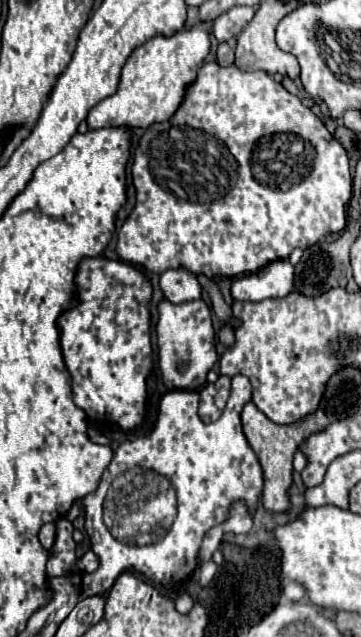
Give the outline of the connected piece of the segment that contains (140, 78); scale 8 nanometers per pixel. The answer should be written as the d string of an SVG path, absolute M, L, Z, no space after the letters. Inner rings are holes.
M198 22L192 30L180 30L170 38L154 38L132 52L122 70L122 80L116 94L96 104L86 122L90 130L98 128L148 128L156 120L168 120L180 106L186 86L196 78L198 66L210 52L210 22Z

